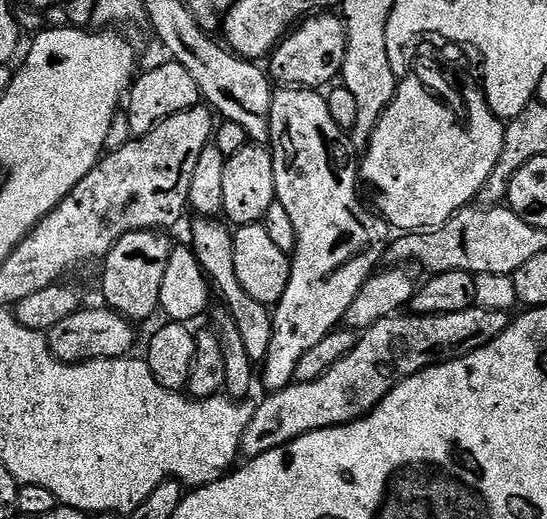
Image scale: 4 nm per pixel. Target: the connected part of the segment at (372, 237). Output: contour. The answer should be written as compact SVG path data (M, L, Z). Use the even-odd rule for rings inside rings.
M281 86L273 93L273 101L271 102L271 130L269 131L268 147L273 153L273 165L275 166L275 190L277 191L276 203L283 206L283 210L287 210L291 223L295 226L295 238L297 245L291 254L291 278L287 282L287 290L283 290L283 298L272 309L271 315L273 320L273 333L271 334L271 344L267 349L267 354L263 363L259 368L259 384L265 387L266 393L278 392L287 387L288 384L294 383L293 375L295 374L295 366L299 366L299 358L303 358L303 354L307 354L307 350L311 350L319 342L323 342L325 335L334 331L344 321L347 314L347 306L351 306L351 302L355 302L355 298L359 294L359 290L363 290L363 282L367 282L374 272L378 271L379 265L385 260L385 249L391 243L390 225L386 224L384 219L376 211L368 212L361 205L361 200L357 197L357 180L359 184L359 160L355 155L353 141L347 135L346 129L335 126L335 118L331 118L331 110L327 110L327 102L325 96L320 91L312 88L295 88L292 86Z

